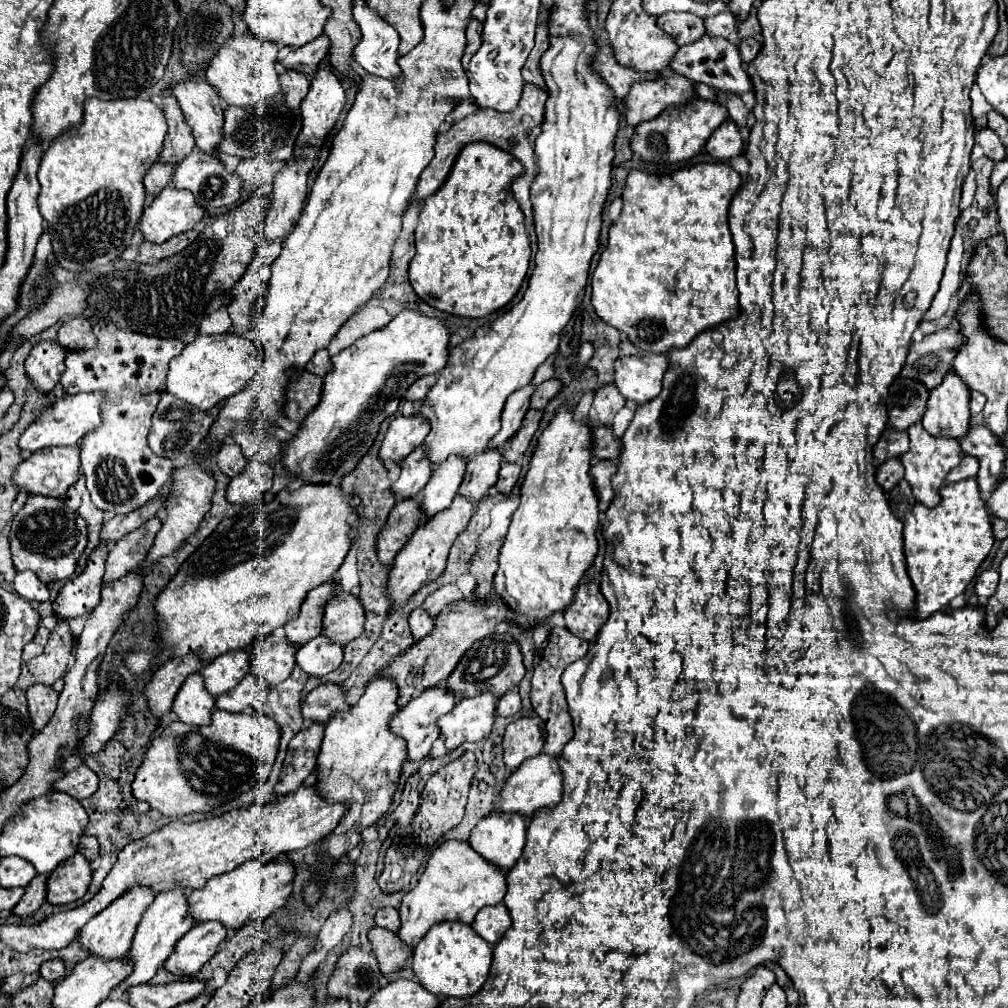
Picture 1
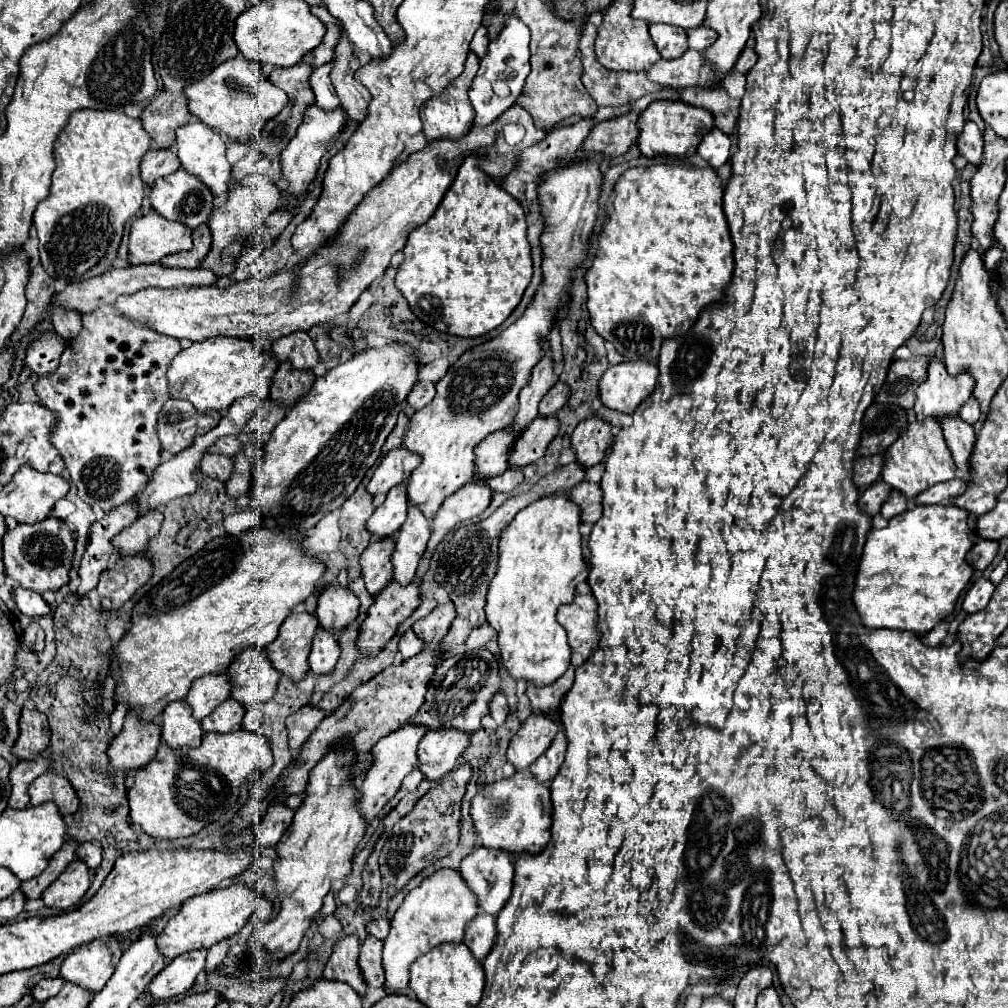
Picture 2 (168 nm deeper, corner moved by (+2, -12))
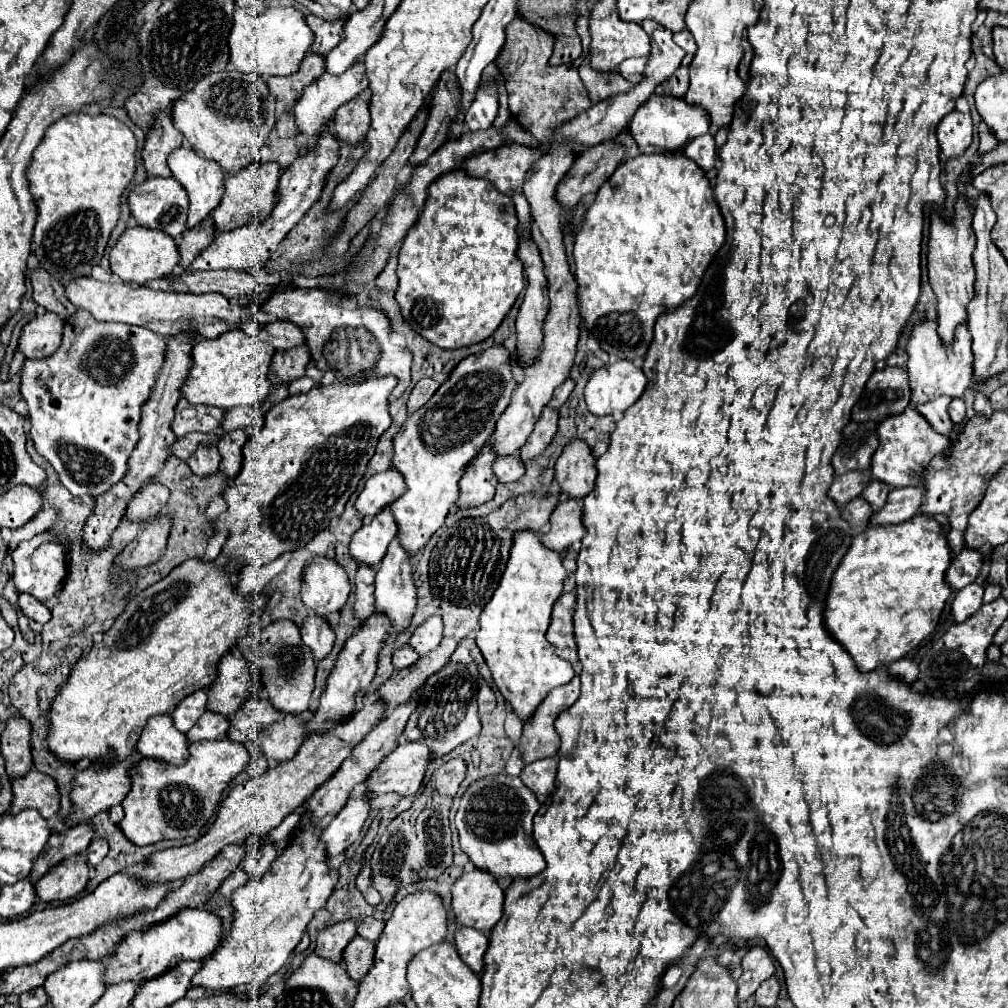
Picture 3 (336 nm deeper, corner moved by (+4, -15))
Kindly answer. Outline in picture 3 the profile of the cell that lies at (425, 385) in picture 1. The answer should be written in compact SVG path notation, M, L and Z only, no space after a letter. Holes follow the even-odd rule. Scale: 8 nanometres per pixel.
M421 379L421 381L413 387L413 391L411 391L411 395L409 395L407 411L413 413L413 411L421 409L421 407L433 397L433 393L437 391L437 387L439 387L439 383L435 383L433 379Z

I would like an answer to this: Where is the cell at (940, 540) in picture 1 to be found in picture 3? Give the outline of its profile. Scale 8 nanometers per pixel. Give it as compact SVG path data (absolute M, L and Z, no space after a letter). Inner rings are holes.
M921 513L891 527L867 527L853 539L851 549L839 565L839 571L833 575L825 625L833 637L851 653L861 671L873 671L879 665L889 665L901 659L937 627L945 603L951 595L951 587L945 581L945 573L953 559L953 551L945 535L947 525L947 517Z

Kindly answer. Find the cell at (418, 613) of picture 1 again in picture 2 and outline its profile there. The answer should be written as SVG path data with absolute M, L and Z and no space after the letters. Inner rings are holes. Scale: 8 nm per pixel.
M407 630L403 636L401 636L401 640L399 640L399 652L401 652L401 656L407 660L407 658L411 658L411 656L415 656L417 652L421 652L423 650L423 642L421 640L417 640L417 636L415 636L415 632L413 630Z

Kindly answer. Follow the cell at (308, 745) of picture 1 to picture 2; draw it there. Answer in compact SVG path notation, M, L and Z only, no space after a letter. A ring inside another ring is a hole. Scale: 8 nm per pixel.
M273 804L265 814L263 822L255 828L255 844L261 850L275 846L279 838L285 834L291 820L293 820L293 810L289 810L285 804Z

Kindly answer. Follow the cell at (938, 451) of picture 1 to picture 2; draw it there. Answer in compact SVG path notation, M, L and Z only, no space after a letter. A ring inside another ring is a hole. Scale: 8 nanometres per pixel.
M913 420L905 426L905 432L891 444L891 448L885 450L885 462L881 470L881 478L891 486L901 490L905 496L917 496L925 488L947 482L955 478L957 466L953 464L953 456L949 452L949 446L945 444L945 436L941 432L941 426L937 420L925 420L925 424Z

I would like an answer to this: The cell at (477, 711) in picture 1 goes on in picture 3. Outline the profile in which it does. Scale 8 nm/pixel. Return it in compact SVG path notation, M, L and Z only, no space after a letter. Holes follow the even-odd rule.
M399 745L393 753L387 755L387 759L383 759L383 763L375 769L375 775L367 779L365 787L369 789L371 797L387 791L395 791L399 795L415 795L431 761L433 757L427 745Z

